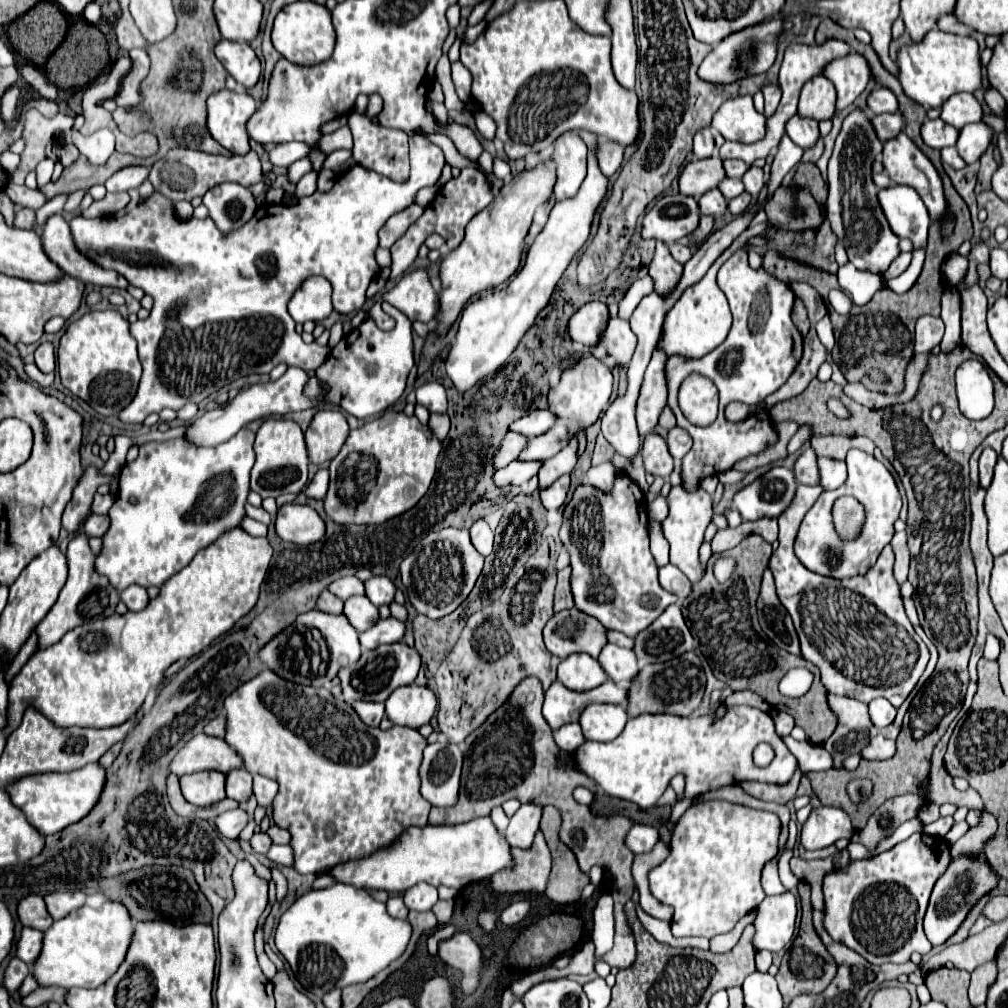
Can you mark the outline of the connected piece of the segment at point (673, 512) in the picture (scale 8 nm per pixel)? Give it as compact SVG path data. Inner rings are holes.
M675 486L667 496L667 504L669 516L663 520L663 536L671 546L671 564L677 566L691 582L699 582L705 576L705 568L699 560L699 548L705 538L705 528L713 516L711 496L703 488L699 488L697 494L687 494L681 486Z

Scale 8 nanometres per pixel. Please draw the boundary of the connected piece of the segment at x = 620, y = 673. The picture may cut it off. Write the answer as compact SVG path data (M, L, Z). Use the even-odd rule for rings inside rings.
M607 644L603 648L603 652L599 654L599 664L607 672L607 676L617 684L633 682L641 670L635 652L621 648L617 644Z

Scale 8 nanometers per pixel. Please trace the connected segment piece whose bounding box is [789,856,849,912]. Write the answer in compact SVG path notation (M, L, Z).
M797 856L791 858L789 866L793 870L793 874L811 884L811 898L813 898L813 908L821 912L821 904L823 904L823 878L827 874L831 874L831 870L837 870L837 868L845 868L849 862L833 862L831 858L825 858L825 860L801 860Z

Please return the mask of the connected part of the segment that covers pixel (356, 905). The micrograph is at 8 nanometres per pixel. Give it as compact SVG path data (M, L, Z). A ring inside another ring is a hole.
M333 884L323 890L311 890L295 900L279 920L275 944L301 986L321 998L333 988L367 982L387 968L405 952L411 932L409 920L389 916L385 904L373 900L365 890Z

